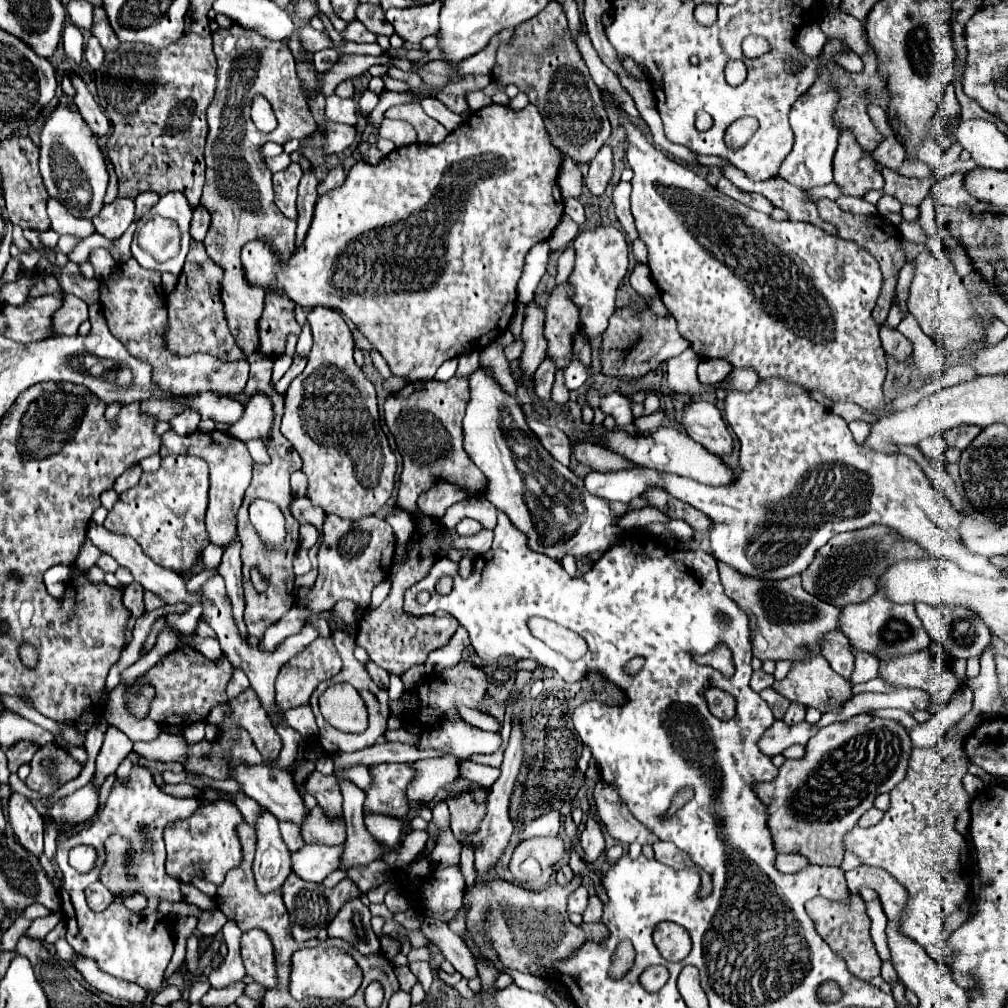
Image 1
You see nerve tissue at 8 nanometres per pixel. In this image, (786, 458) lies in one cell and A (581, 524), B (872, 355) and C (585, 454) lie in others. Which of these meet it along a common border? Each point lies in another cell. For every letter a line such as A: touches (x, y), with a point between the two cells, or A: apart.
A: touches (593, 492)
B: touches (787, 380)
C: touches (616, 471)

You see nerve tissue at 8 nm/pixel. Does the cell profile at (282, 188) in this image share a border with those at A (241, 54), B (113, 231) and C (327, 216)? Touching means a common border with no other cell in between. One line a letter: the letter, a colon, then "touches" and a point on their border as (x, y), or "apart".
A: touches (275, 202)
B: apart
C: apart

